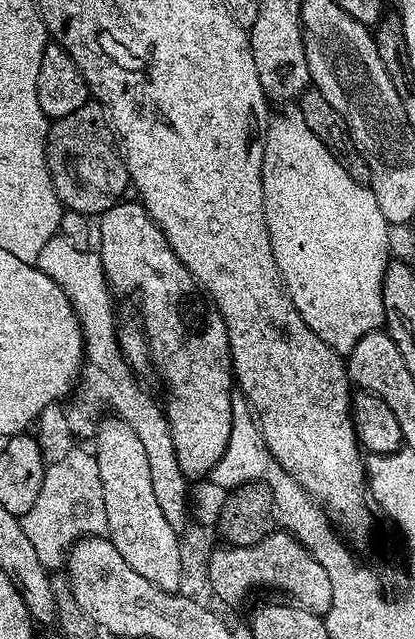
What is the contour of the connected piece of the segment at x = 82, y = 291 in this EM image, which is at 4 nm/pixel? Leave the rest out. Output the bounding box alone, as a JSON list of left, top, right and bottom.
[35,234,187,525]

